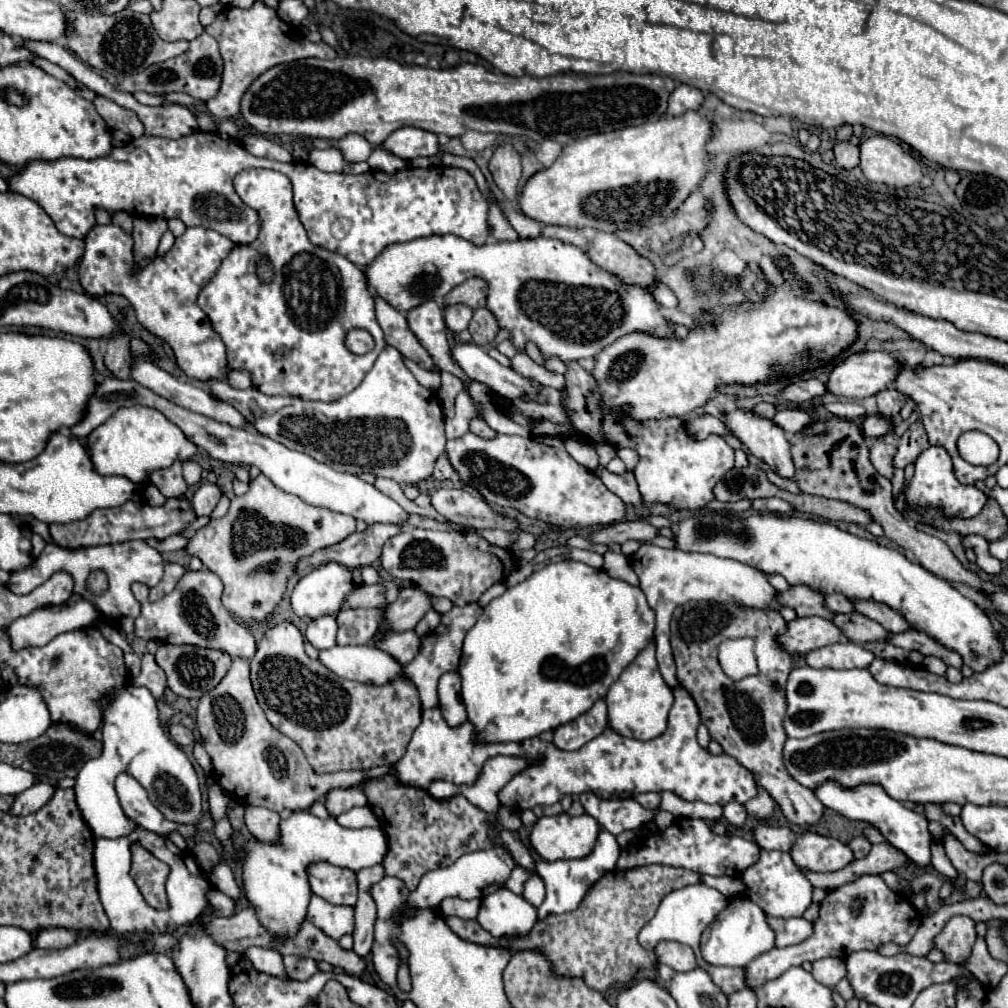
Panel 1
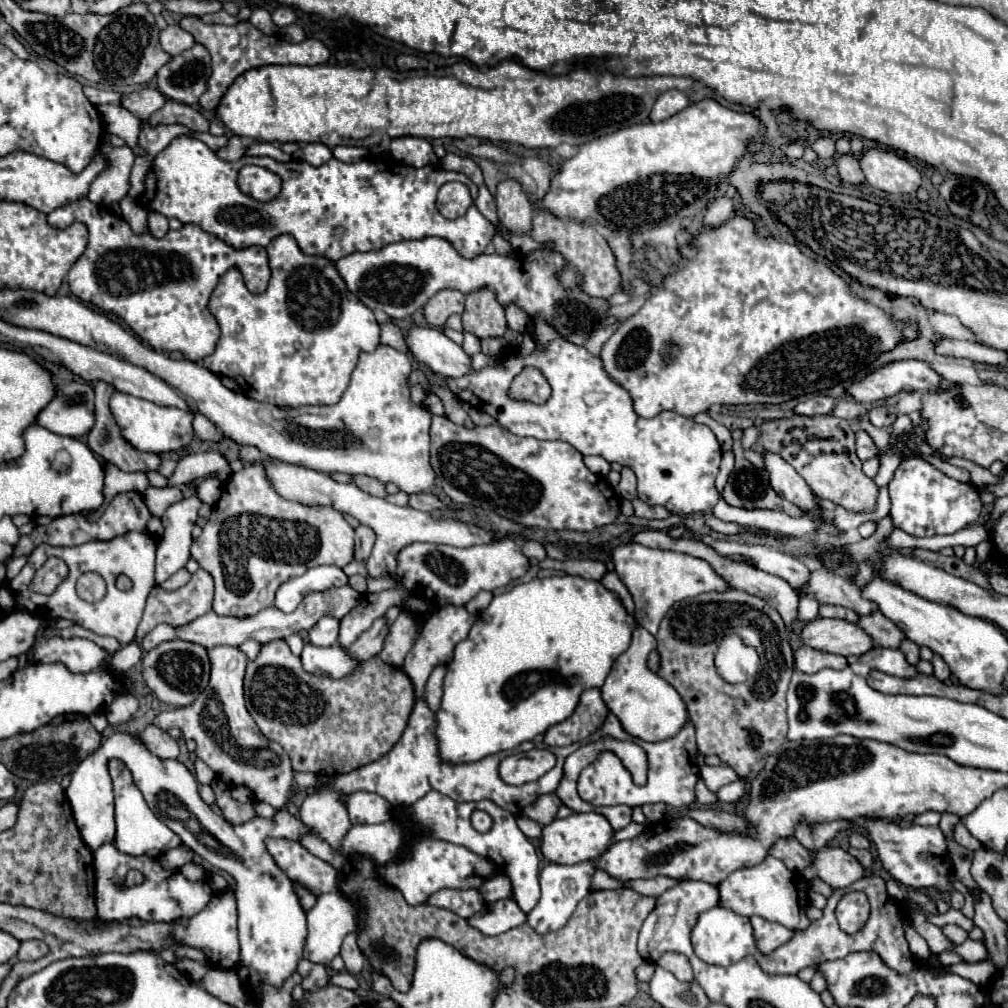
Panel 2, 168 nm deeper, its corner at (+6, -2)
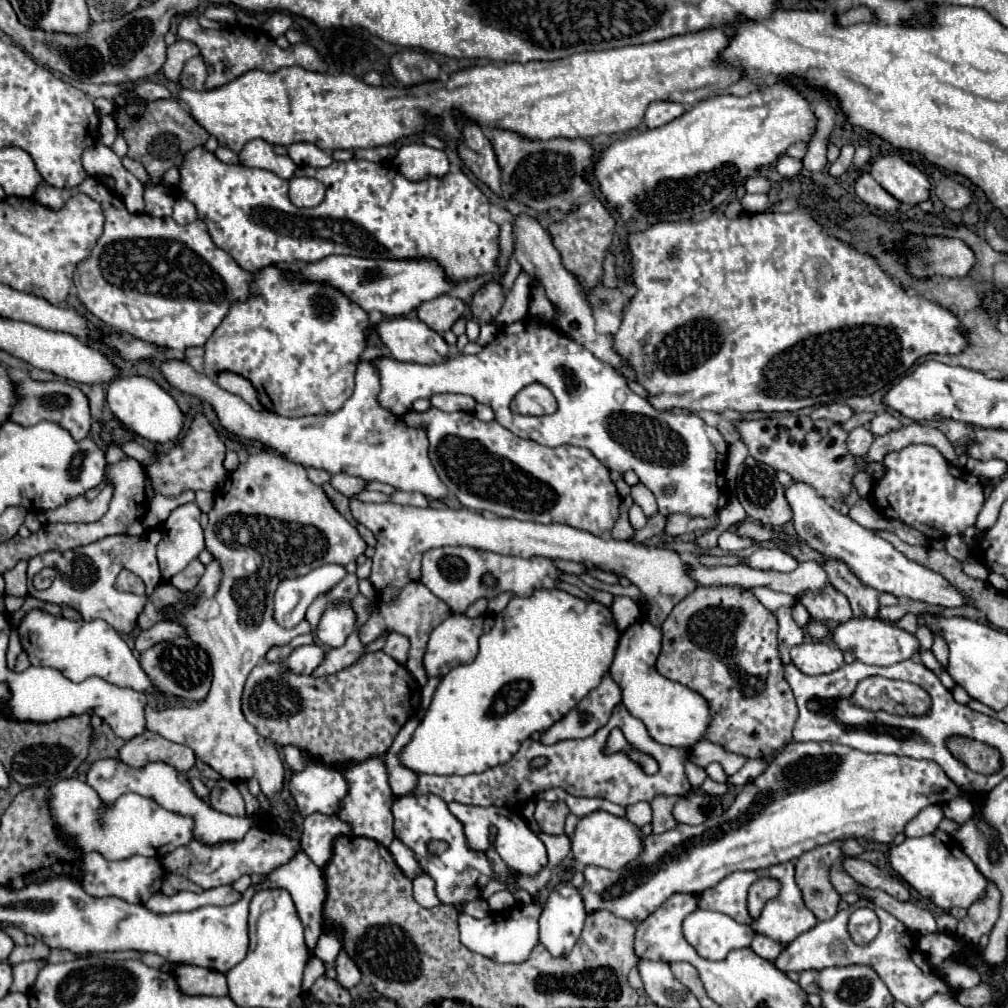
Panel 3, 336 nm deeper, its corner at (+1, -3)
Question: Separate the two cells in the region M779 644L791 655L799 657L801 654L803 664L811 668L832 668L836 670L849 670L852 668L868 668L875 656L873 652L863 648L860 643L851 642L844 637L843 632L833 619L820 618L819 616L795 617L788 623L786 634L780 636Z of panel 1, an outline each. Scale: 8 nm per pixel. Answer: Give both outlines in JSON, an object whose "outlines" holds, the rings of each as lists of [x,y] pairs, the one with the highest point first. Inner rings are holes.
{"outlines":[[[[810,616],[795,617],[778,641],[791,655],[799,657],[798,654],[801,654],[800,657],[803,657],[811,650],[842,643],[844,639],[841,628],[834,624],[833,619]]],[[[844,639],[842,643],[811,650],[802,658],[803,664],[811,668],[832,668],[849,670],[852,668],[868,668],[875,660],[873,652],[863,648],[860,643]]]]}

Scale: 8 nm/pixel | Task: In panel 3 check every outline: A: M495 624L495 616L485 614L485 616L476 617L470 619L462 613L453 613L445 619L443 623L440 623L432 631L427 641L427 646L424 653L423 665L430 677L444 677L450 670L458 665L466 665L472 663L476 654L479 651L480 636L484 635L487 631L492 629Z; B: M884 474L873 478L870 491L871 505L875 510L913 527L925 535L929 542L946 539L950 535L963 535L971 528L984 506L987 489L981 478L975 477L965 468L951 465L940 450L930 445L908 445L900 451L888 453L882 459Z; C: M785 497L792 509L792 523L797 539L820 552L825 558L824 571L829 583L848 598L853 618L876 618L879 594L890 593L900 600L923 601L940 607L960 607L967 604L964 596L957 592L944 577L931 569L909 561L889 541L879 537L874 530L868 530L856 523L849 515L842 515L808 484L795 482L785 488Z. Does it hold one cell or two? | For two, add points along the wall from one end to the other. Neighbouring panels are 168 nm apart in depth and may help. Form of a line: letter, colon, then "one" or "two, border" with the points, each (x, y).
A: one
B: one
C: two, border (825, 558), (840, 560), (864, 584), (879, 593)

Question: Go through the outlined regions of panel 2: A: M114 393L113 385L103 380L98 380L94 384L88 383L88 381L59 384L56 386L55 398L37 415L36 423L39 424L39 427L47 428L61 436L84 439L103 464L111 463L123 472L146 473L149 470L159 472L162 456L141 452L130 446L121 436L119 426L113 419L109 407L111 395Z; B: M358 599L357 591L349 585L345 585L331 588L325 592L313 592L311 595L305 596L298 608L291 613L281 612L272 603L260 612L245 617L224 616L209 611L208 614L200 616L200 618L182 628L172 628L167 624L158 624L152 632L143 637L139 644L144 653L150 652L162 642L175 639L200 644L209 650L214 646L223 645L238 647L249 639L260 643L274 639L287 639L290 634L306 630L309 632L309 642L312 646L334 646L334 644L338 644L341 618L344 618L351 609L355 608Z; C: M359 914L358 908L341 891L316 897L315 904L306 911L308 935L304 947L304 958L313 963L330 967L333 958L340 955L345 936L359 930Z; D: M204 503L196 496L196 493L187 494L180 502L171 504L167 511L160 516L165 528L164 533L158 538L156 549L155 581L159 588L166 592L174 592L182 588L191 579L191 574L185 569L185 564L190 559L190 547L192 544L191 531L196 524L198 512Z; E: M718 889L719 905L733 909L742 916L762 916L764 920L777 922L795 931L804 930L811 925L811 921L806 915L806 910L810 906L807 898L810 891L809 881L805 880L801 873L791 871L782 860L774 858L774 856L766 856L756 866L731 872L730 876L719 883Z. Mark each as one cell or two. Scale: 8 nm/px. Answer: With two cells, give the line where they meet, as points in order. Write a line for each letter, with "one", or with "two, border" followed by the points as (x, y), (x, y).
A: two, border (93, 384), (95, 420), (84, 439)
B: two, border (340, 620), (324, 615), (308, 631)
C: one
D: two, border (184, 567), (175, 571), (158, 585)
E: one

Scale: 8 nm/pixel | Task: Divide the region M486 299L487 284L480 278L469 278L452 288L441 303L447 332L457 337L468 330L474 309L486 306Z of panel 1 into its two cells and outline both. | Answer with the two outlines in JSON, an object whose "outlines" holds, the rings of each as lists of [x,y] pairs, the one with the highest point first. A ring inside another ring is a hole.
{"outlines":[[[[469,278],[456,285],[443,297],[441,308],[464,304],[471,309],[486,306],[487,284],[480,278]]],[[[464,304],[444,307],[443,313],[447,332],[451,335],[451,332],[454,332],[453,336],[457,337],[463,330],[468,330],[473,311],[474,309],[464,306]]]]}

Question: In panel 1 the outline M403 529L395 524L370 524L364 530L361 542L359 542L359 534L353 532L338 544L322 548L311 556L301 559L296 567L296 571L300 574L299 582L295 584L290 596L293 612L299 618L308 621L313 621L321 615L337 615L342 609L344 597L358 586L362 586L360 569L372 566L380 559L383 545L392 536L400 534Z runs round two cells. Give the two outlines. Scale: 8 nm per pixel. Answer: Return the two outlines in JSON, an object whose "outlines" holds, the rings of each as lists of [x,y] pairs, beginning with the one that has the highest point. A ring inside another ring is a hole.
{"outlines":[[[[395,524],[367,525],[361,542],[359,542],[359,534],[353,532],[338,544],[322,548],[311,556],[301,559],[296,571],[303,574],[312,567],[319,567],[327,562],[337,562],[351,570],[372,566],[376,560],[380,559],[383,545],[387,543],[387,540],[400,534],[403,529]]],[[[327,562],[319,567],[312,567],[300,574],[298,581],[291,592],[291,608],[299,618],[308,621],[313,621],[321,615],[337,615],[342,609],[344,597],[358,586],[362,586],[360,569],[351,570],[337,562]]]]}

